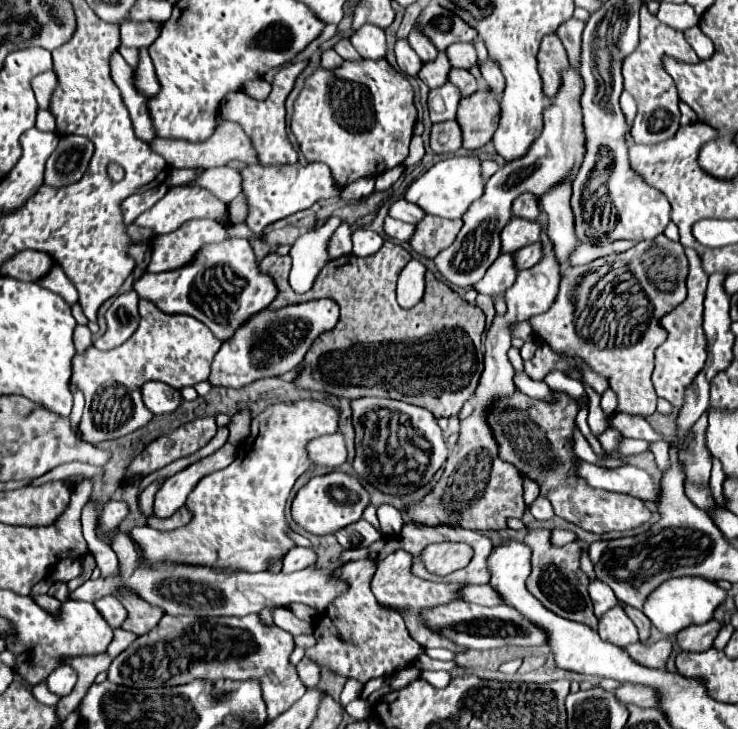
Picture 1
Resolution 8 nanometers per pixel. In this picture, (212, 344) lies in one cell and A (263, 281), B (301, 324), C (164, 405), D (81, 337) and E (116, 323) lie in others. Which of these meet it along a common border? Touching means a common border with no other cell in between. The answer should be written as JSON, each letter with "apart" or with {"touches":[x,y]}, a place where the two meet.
{"A":{"touches":[182,314]},"B":{"touches":[212,360]},"C":{"touches":[156,381]},"D":{"touches":[84,350]},"E":{"touches":[128,338]}}

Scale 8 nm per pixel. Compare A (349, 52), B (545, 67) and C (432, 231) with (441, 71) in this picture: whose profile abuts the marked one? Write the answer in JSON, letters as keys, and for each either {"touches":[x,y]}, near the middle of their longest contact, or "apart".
{"A":"apart","B":"apart","C":"apart"}

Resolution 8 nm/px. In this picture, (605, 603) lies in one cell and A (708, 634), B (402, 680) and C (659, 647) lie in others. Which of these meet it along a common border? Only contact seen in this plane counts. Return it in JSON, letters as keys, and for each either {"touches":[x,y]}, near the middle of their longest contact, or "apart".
{"A":"apart","B":"apart","C":"apart"}

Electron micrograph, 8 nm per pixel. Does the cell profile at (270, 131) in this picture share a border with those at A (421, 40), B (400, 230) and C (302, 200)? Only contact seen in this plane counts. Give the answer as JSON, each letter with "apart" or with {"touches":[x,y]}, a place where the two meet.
{"A":"apart","B":"apart","C":{"touches":[277,163]}}

